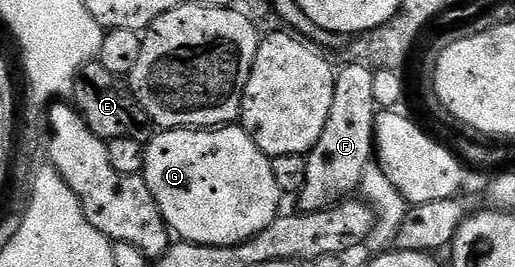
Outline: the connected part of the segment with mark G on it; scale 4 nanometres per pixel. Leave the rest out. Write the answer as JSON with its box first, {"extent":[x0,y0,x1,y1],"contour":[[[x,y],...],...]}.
{"extent":[143,126,281,246],"contour":[[[242,126],[168,128],[156,131],[145,147],[143,181],[149,186],[168,229],[180,241],[205,246],[233,246],[253,238],[280,215],[281,193],[273,179],[271,157],[256,146]]]}

